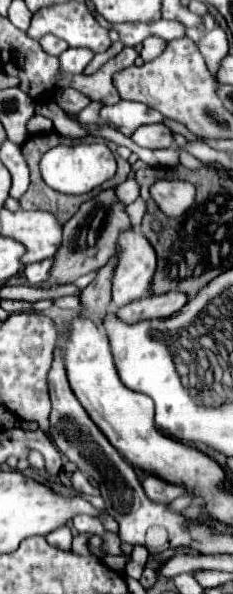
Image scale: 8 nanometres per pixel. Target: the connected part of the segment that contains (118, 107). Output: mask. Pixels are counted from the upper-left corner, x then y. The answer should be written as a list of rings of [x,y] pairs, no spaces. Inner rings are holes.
[[[122,99],[116,105],[102,107],[102,121],[118,129],[126,137],[130,137],[136,127],[148,125],[148,123],[160,123],[162,119],[164,119],[162,113],[158,113],[156,109],[150,109],[144,103],[136,103],[136,101]]]

